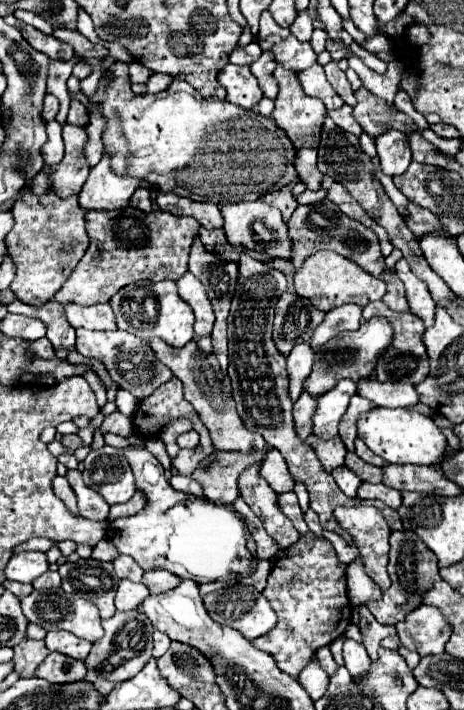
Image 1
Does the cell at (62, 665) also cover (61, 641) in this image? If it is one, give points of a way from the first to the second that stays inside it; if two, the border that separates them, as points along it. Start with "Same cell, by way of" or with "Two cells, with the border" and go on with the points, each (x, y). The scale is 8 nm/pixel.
Two cells, with the border (50, 651), (60, 652), (61, 654), (66, 654), (67, 656), (70, 656), (71, 658), (76, 658), (77, 660), (84, 660)

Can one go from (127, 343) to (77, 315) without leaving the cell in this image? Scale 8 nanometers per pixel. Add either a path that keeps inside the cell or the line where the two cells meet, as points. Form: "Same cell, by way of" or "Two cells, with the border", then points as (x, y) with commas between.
Two cells, with the border (76, 329), (80, 327), (88, 328), (91, 330), (106, 331), (113, 331), (118, 329)

